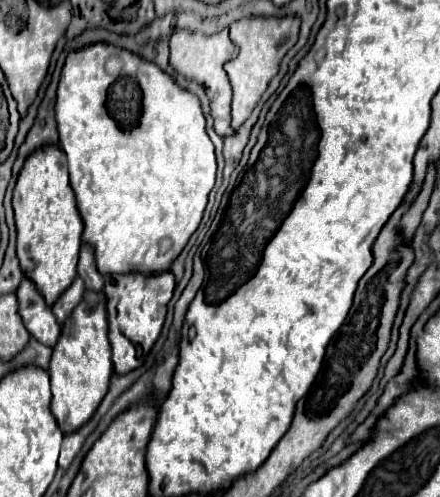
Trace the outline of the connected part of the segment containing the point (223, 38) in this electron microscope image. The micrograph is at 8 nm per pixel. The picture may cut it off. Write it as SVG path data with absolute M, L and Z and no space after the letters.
M175 29L171 35L171 65L185 77L201 83L207 87L207 95L211 99L211 115L215 119L215 131L225 137L231 135L231 87L229 87L229 77L223 69L225 61L233 59L237 55L237 45L229 39L229 31L217 31L213 35L203 35L203 33L193 33L187 29Z

